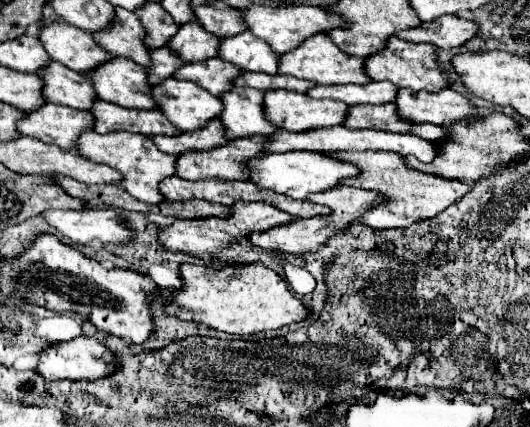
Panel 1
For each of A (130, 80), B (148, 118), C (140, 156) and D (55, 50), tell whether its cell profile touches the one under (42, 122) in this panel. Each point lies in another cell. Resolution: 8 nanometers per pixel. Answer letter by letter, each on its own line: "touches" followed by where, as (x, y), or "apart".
A: apart
B: touches (93, 118)
C: touches (79, 135)
D: apart

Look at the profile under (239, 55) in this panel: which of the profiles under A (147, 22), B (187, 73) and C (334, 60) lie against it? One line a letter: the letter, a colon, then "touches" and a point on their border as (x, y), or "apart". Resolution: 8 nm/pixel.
A: apart
B: touches (229, 62)
C: touches (277, 64)

